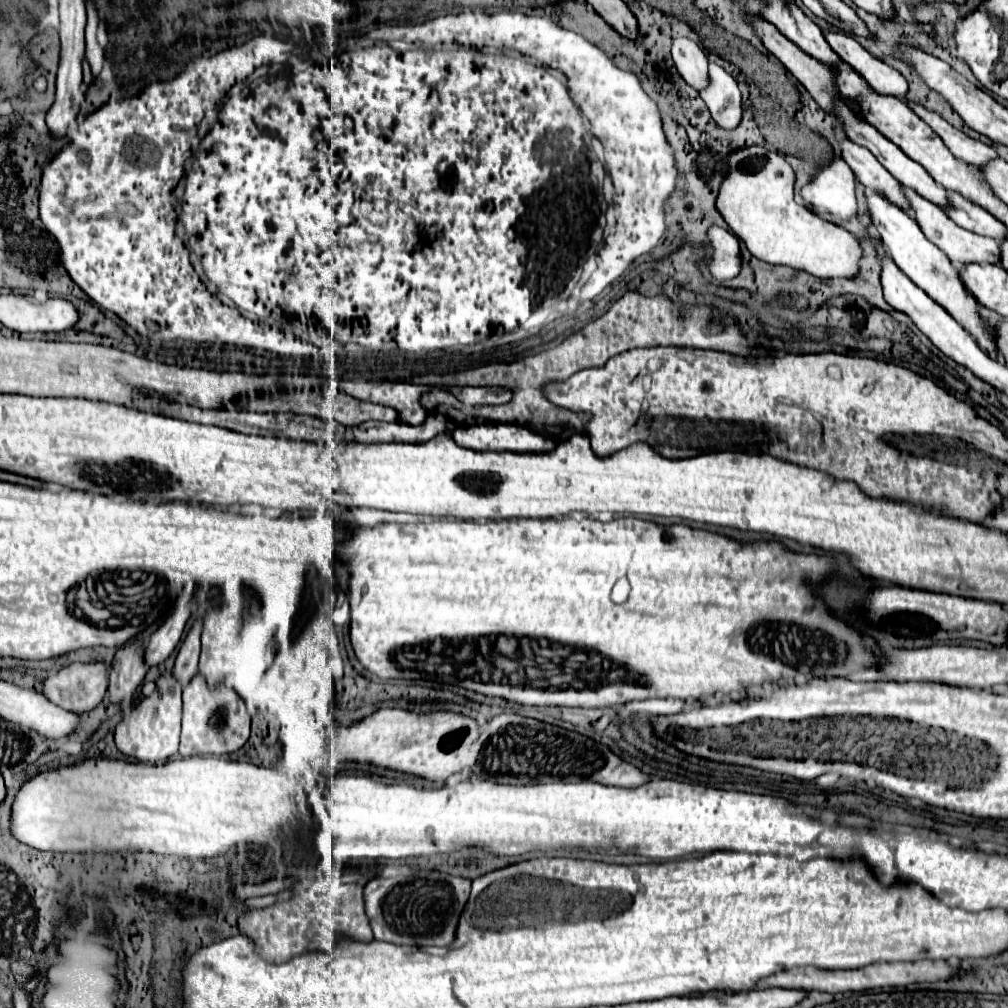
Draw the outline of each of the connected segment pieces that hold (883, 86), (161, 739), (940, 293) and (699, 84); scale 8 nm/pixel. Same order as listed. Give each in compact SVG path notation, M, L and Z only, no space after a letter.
M824 31L824 39L832 45L832 49L840 55L842 61L852 65L868 81L874 91L896 97L906 95L906 79L894 67L870 55L852 35L846 35L842 31Z
M162 675L158 679L158 689L154 695L142 699L130 715L116 727L114 743L124 757L132 757L138 763L164 765L172 755L178 753L180 745L180 717L182 717L182 687L172 675Z
M874 191L866 193L866 207L870 213L872 227L880 233L880 239L882 239L888 255L906 273L906 277L912 283L916 283L924 293L928 293L934 301L938 301L944 309L948 309L976 337L980 347L984 347L988 353L994 353L994 337L990 335L990 331L986 331L986 325L982 323L982 317L978 315L978 311L980 311L978 303L964 289L962 281L958 281L960 279L958 269L950 263L950 259L924 237L918 223L912 217L908 217L908 213L904 213L894 203L886 201L884 195L874 193Z
M686 37L672 39L672 59L676 63L678 73L696 91L700 91L708 85L708 73L706 73L708 57L696 41L686 39Z

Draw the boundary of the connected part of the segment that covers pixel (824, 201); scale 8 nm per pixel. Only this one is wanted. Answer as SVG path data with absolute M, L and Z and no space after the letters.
M834 159L818 169L812 181L800 189L800 195L806 205L824 209L844 221L856 221L858 217L856 179L842 159Z

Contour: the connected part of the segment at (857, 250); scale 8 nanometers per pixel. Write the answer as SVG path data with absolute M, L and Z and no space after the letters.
M754 145L732 153L726 163L728 163L728 177L720 187L716 205L726 223L732 227L734 235L738 235L738 239L746 243L748 251L756 259L772 265L788 265L792 269L802 269L816 277L854 277L858 273L858 261L862 255L860 243L846 229L820 219L810 209L794 201L796 175L780 153L770 153L764 147Z

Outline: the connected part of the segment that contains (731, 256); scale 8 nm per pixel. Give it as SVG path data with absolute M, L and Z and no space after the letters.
M712 225L708 229L708 245L712 247L712 255L706 263L706 269L712 275L712 281L724 283L738 277L742 271L738 239L726 229Z

